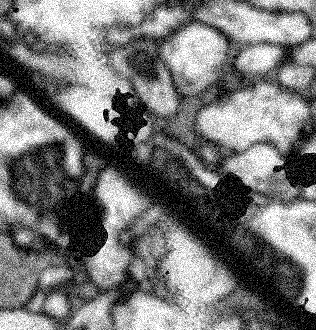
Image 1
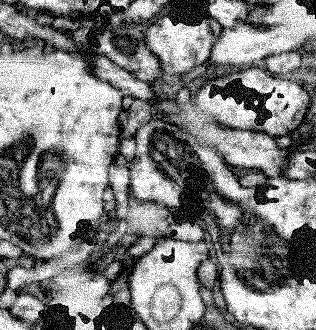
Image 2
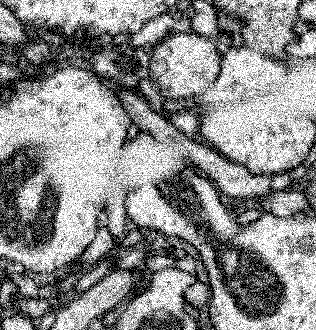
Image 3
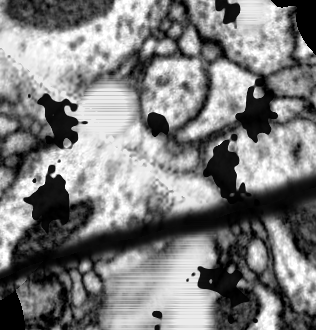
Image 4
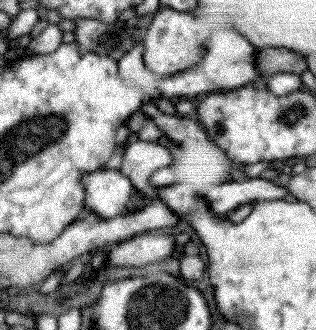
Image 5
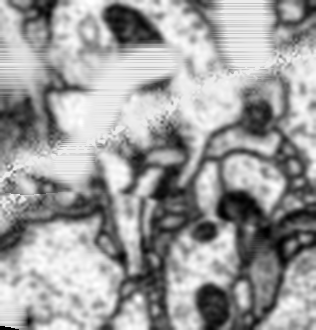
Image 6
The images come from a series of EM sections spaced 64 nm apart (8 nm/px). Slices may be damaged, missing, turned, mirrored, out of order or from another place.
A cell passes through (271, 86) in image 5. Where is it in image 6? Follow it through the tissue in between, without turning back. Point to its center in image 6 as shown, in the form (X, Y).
(242, 294)

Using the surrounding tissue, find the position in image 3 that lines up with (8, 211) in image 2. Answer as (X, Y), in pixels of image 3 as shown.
(5, 224)

